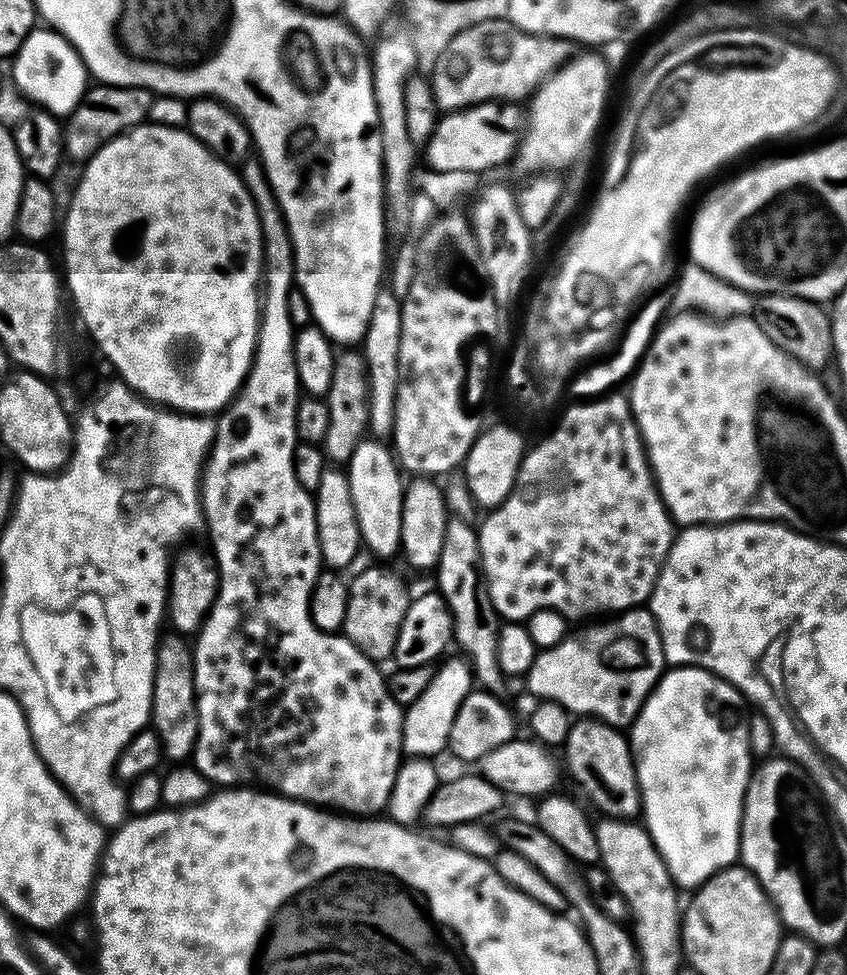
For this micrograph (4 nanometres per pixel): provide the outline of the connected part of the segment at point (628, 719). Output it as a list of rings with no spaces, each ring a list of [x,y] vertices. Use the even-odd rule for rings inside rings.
[[[644,606],[605,620],[608,620],[605,624],[592,622],[589,623],[592,624],[589,628],[580,628],[577,632],[569,631],[553,648],[539,649],[526,674],[526,681],[528,680],[528,688],[536,698],[553,700],[562,705],[569,714],[602,720],[613,728],[624,730],[639,716],[640,707],[666,671],[662,638],[651,611]]]

